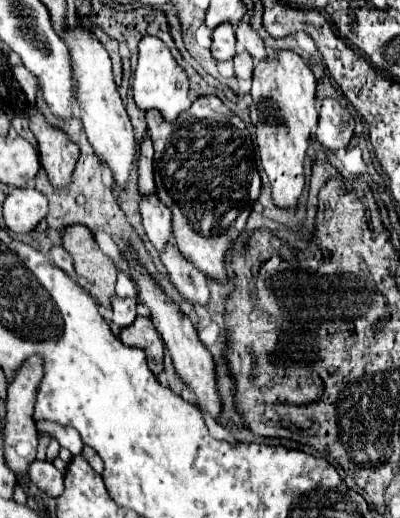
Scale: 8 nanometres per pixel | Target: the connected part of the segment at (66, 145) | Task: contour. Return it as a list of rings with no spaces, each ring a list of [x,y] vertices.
[[[33,112],[31,116],[31,132],[37,138],[41,166],[47,172],[49,182],[55,188],[67,188],[71,184],[79,148],[61,130],[49,126],[39,112]]]

